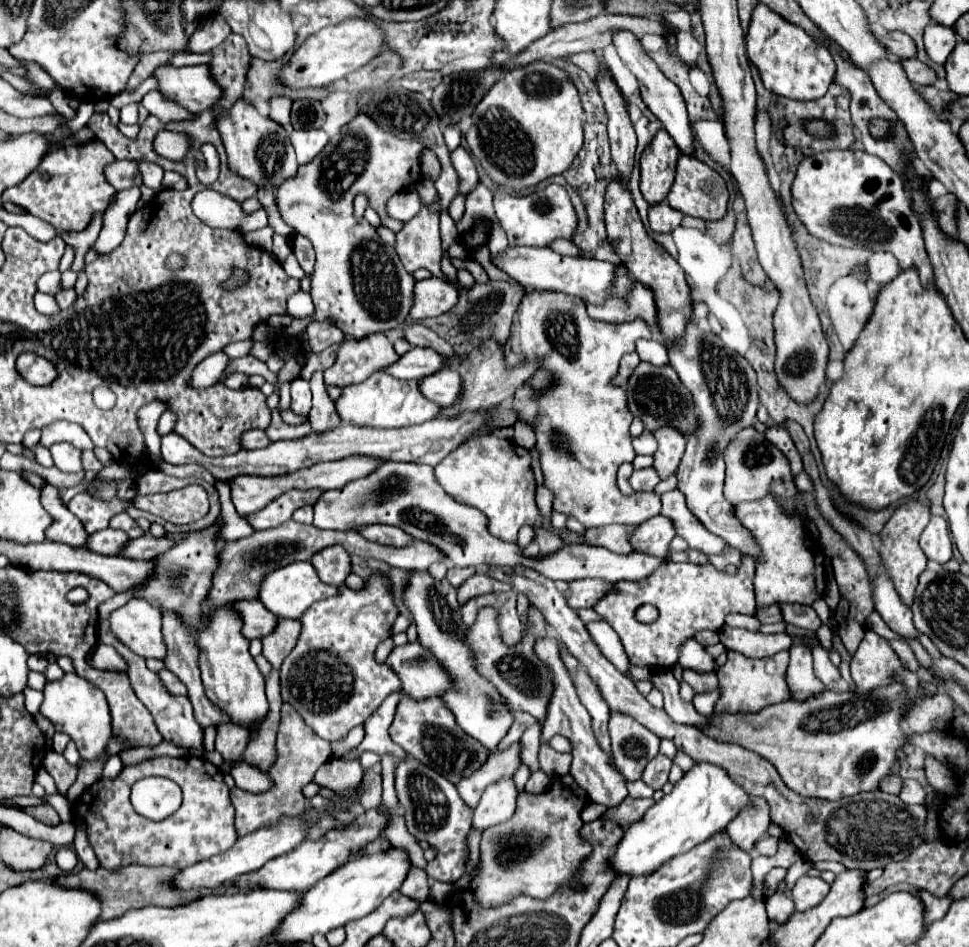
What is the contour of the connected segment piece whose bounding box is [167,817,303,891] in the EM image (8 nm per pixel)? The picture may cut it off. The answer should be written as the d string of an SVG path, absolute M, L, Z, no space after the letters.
M301 817L281 819L281 823L277 823L277 827L263 827L261 831L255 831L253 835L245 835L245 839L237 839L237 843L229 851L225 851L221 855L215 855L215 857L209 857L201 863L195 863L195 865L179 871L173 879L167 881L167 885L175 887L175 889L181 889L181 891L217 889L217 887L225 885L227 881L237 879L243 873L261 869L267 861L295 849L301 841L303 841L303 819Z

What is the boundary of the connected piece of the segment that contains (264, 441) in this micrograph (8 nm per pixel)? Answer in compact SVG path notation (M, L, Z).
M247 431L243 439L243 447L245 449L259 449L259 447L267 447L271 443L271 439L267 437L265 431Z

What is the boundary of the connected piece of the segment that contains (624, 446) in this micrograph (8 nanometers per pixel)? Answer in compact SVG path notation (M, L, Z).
M528 291L513 321L513 337L507 339L505 345L505 363L507 367L517 367L521 363L537 363L539 369L547 371L551 377L551 385L545 391L535 389L531 383L523 383L513 395L513 409L517 417L529 423L537 437L537 449L541 451L541 469L545 475L545 487L555 493L553 509L565 515L577 517L583 527L601 527L611 523L645 523L647 519L659 515L661 499L655 493L635 493L633 497L621 495L615 475L621 463L633 461L635 451L631 445L629 425L631 411L627 407L627 391L623 387L613 385L613 379L619 373L619 361L625 353L635 351L637 339L649 339L651 331L641 321L625 323L623 327L613 327L611 323L595 323L589 319L585 311L585 303L581 303L573 295L561 295L555 291Z

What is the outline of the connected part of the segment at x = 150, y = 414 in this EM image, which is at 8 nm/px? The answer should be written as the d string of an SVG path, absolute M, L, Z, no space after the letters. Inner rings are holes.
M149 403L149 405L145 405L139 411L139 425L141 425L141 431L145 435L147 449L159 461L163 461L163 459L161 459L161 443L159 443L161 437L157 435L157 421L159 421L159 417L161 417L163 411L165 411L165 405L163 403Z

